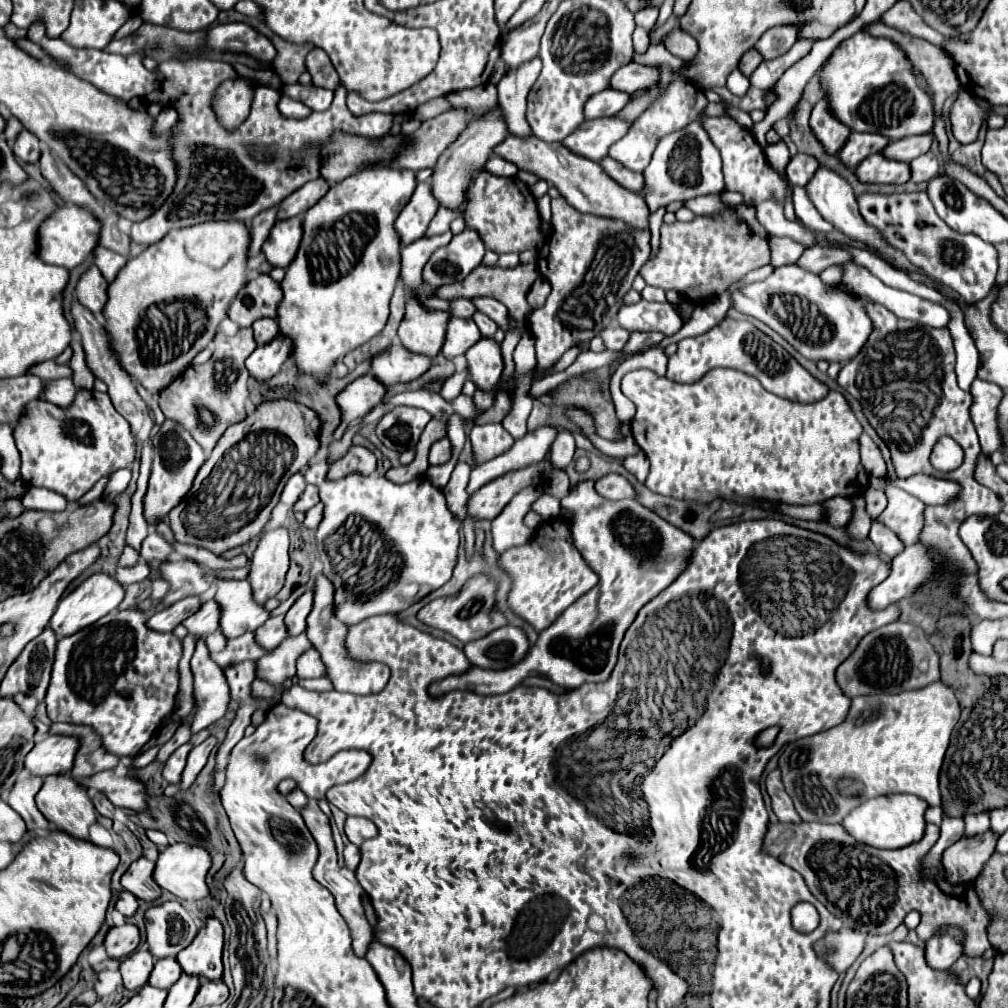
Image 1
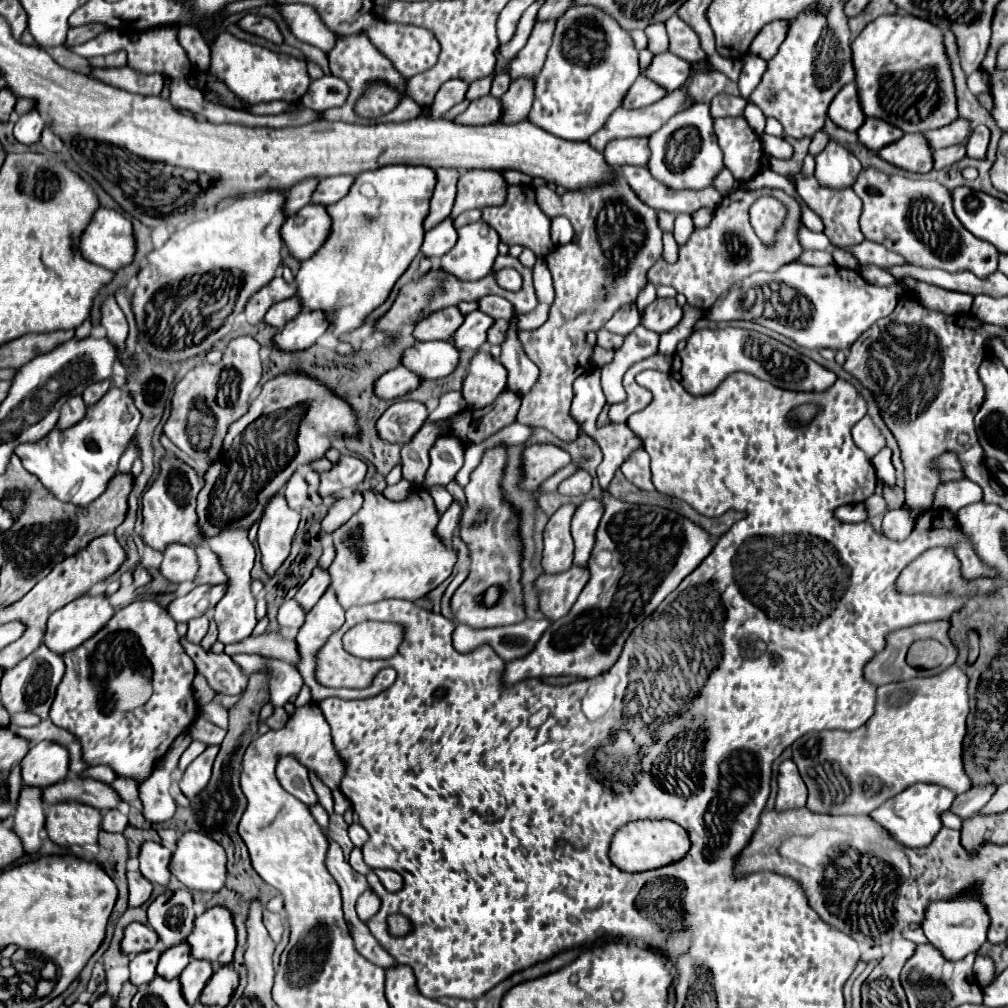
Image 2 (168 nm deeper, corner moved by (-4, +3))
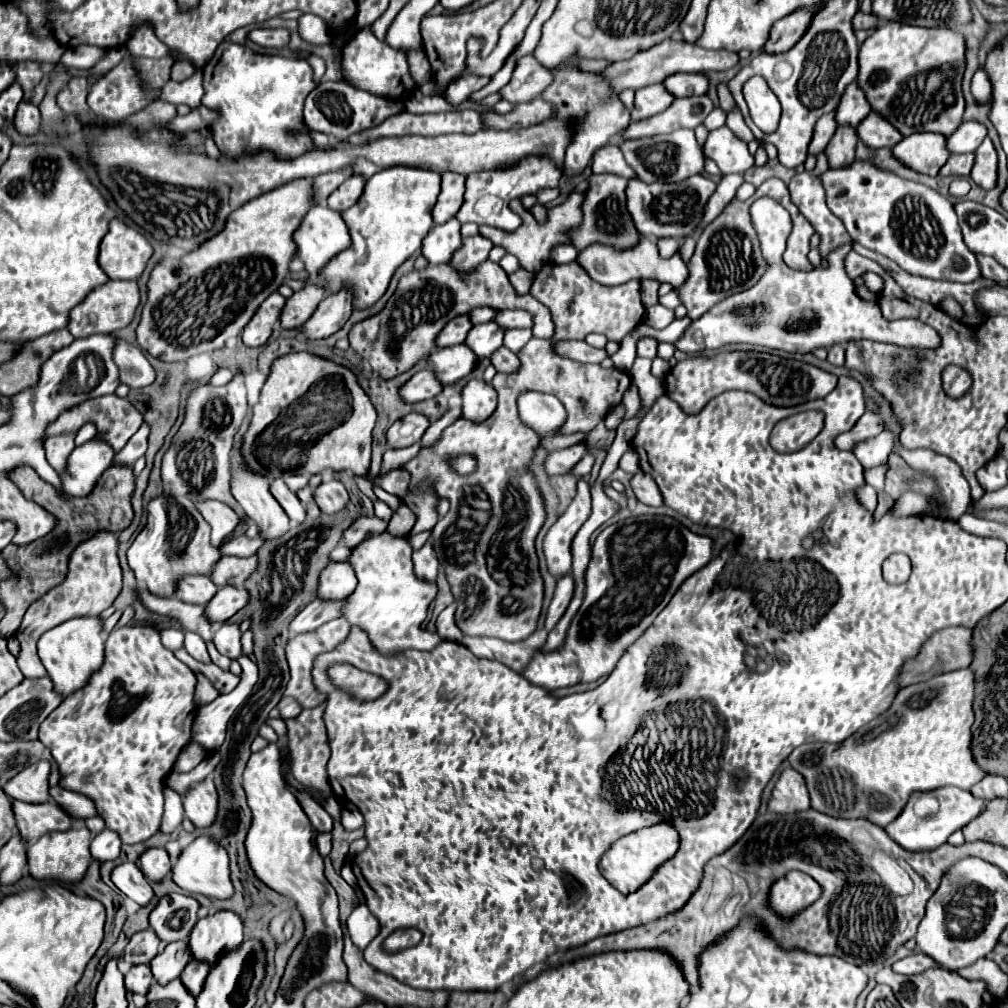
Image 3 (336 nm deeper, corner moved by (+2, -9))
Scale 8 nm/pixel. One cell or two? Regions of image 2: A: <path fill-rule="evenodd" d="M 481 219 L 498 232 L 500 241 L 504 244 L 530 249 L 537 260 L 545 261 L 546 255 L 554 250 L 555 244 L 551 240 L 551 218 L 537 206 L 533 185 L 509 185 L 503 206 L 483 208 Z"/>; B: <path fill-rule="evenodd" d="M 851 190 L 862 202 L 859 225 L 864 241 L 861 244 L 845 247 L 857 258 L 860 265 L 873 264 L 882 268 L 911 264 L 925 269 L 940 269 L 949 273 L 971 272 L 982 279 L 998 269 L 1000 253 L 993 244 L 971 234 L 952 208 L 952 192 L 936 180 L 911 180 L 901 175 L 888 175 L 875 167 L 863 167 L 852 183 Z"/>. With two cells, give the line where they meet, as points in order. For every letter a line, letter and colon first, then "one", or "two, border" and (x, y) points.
A: one
B: two, border (865, 239), (877, 241), (894, 250), (908, 263)

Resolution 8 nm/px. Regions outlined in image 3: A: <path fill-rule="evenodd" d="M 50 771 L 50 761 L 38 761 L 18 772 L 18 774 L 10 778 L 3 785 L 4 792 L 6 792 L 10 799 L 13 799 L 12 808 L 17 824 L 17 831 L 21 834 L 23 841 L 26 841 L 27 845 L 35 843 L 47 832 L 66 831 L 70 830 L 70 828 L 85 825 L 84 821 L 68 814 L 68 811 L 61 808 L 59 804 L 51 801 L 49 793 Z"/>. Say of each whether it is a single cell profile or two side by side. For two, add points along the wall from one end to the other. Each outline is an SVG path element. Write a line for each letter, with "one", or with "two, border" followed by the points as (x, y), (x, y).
A: two, border (13, 800), (18, 799), (31, 803), (50, 801)

